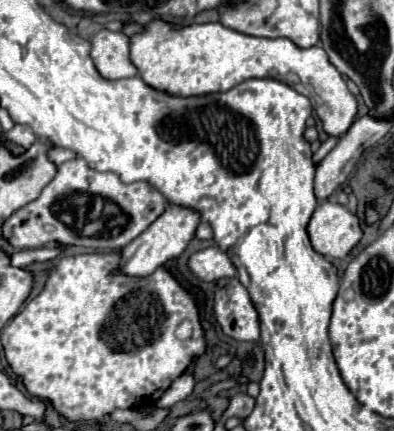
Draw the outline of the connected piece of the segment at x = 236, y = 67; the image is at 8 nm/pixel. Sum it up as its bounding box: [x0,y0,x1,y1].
[130,20,358,136]

